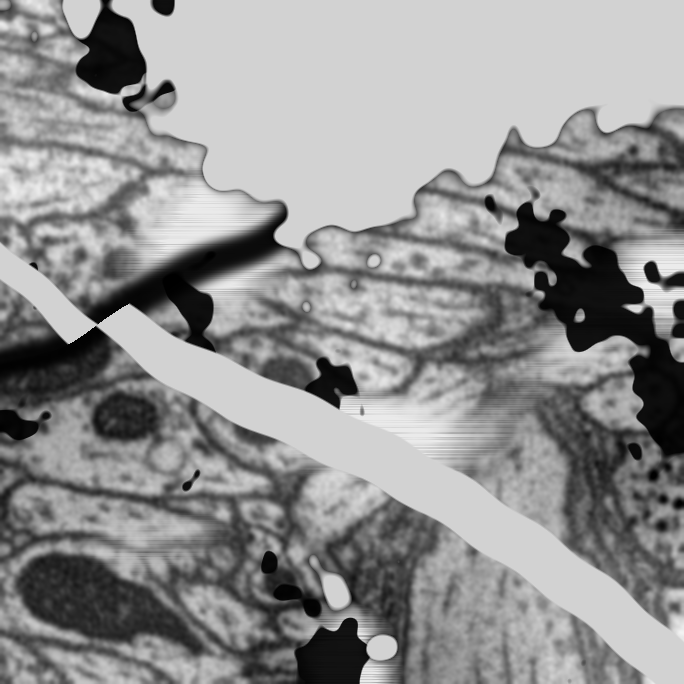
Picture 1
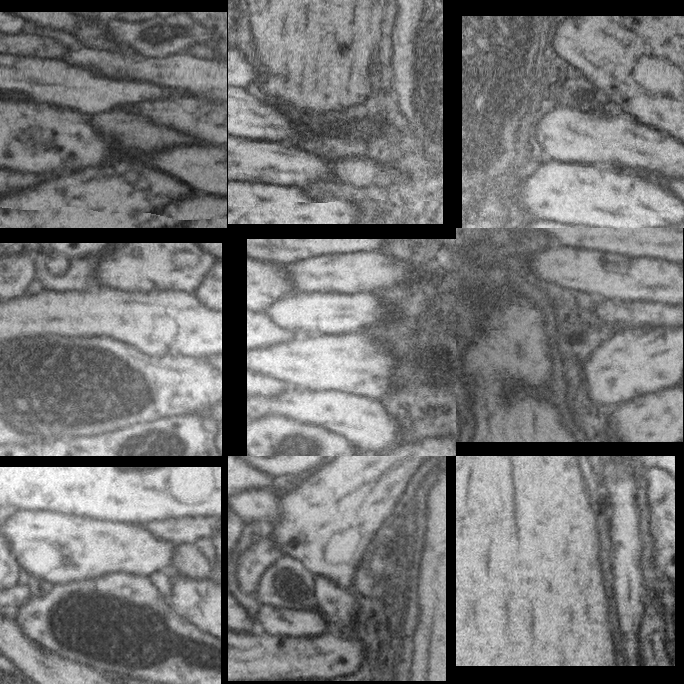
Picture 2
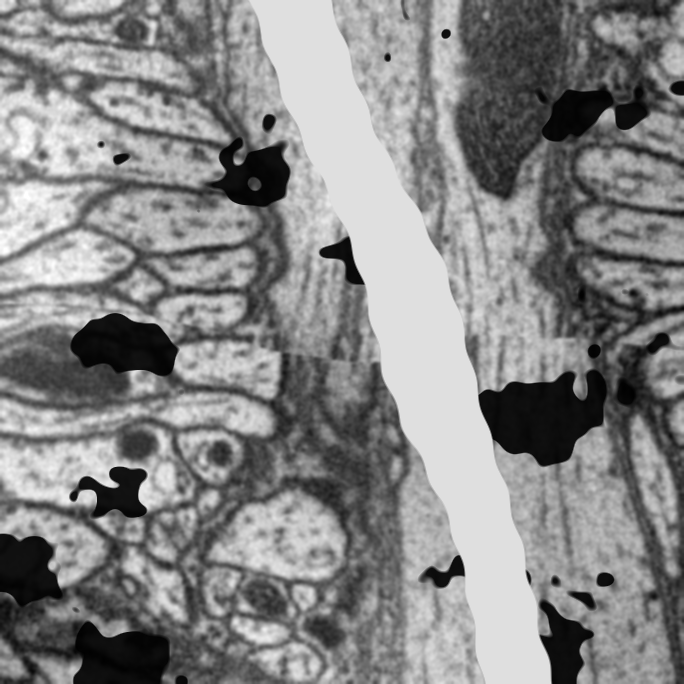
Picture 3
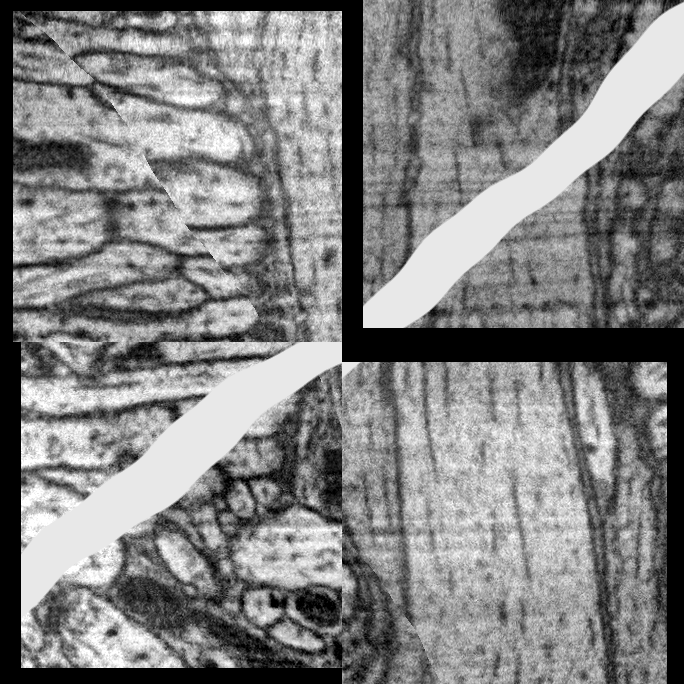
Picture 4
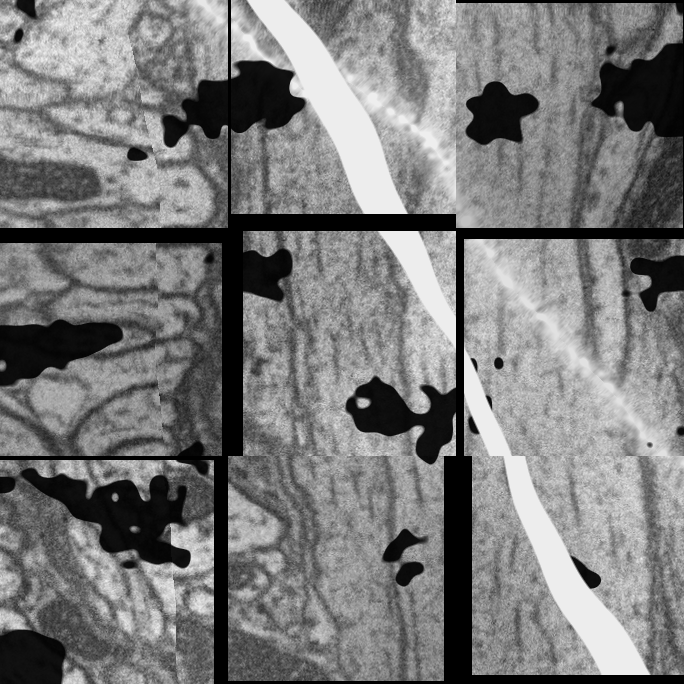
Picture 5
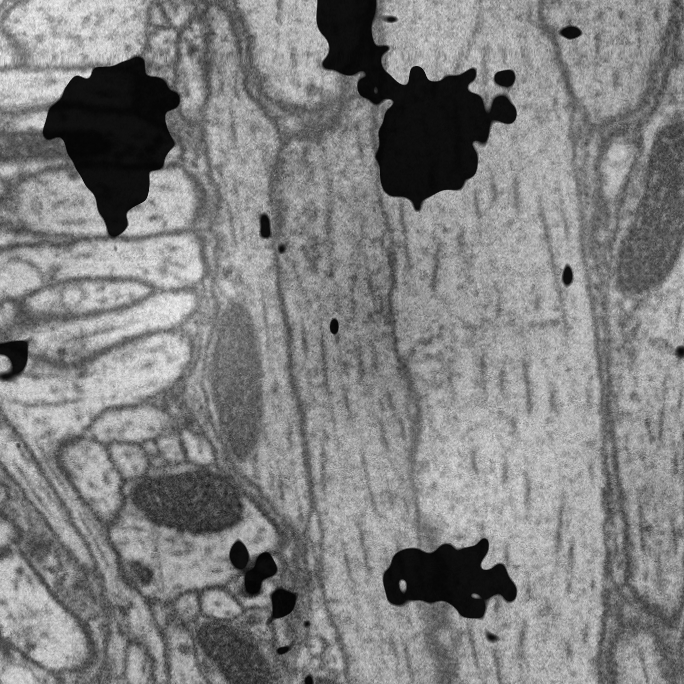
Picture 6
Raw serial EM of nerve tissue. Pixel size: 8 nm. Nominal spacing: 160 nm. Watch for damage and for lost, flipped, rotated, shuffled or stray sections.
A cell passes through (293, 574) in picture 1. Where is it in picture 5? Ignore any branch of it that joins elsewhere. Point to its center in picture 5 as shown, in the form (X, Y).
(240, 577)

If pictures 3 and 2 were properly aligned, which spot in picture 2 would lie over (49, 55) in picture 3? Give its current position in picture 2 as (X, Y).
(53, 64)

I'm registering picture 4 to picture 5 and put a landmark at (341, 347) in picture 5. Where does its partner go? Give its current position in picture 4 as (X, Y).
(331, 333)

